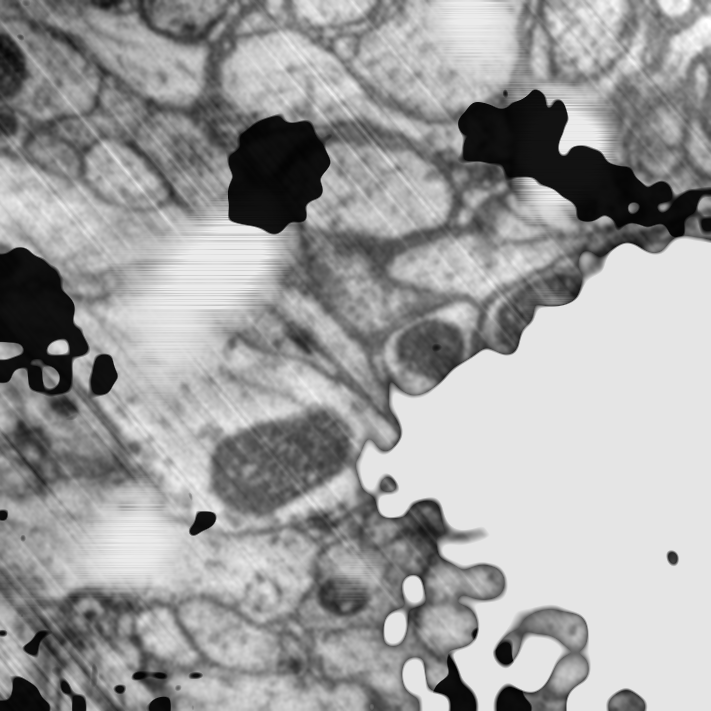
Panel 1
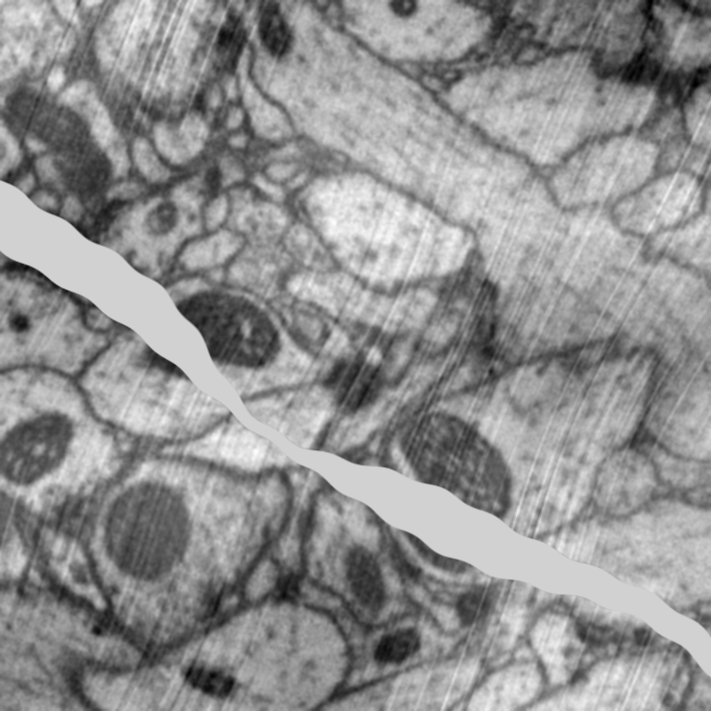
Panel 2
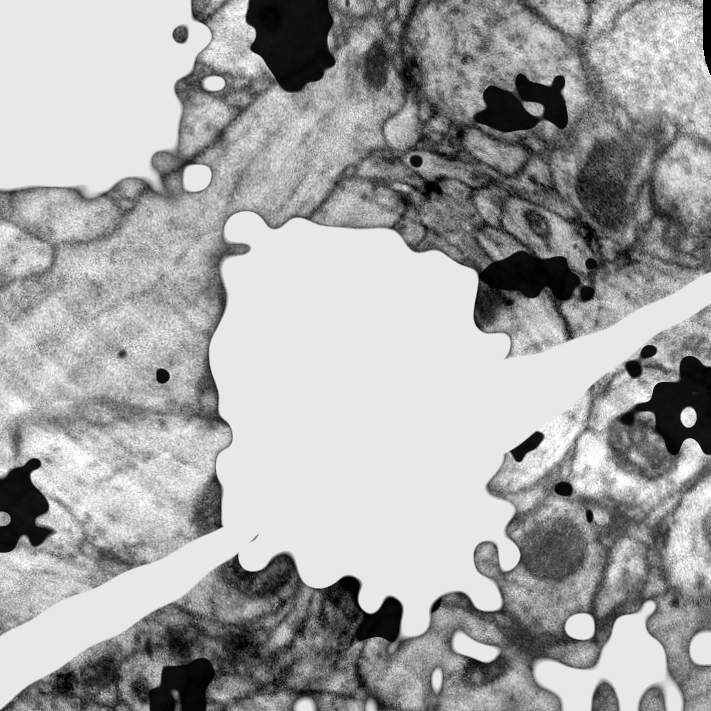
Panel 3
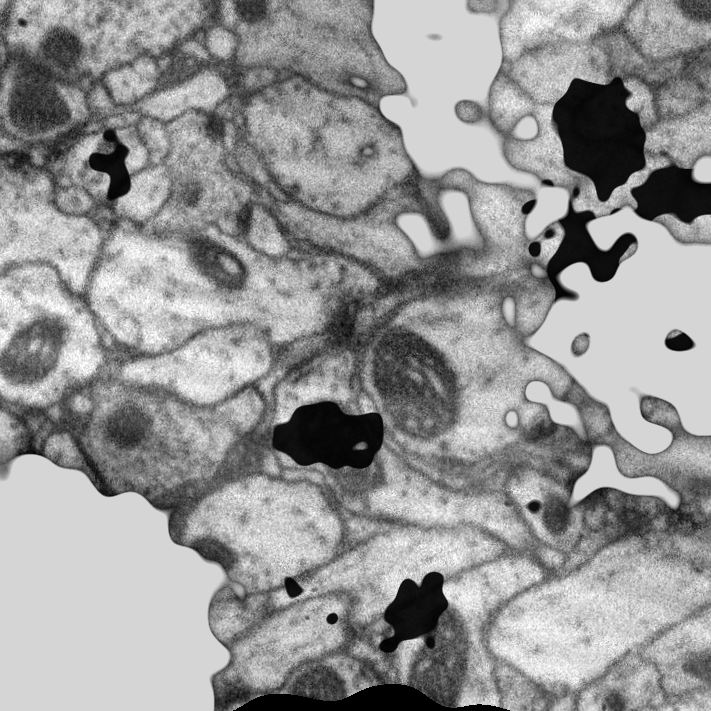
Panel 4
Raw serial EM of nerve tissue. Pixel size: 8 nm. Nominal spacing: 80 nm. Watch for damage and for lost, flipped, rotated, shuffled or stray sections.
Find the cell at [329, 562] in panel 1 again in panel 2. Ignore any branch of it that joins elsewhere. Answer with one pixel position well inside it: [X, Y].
[411, 641]

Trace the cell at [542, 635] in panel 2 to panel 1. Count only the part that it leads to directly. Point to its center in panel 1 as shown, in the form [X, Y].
[157, 629]

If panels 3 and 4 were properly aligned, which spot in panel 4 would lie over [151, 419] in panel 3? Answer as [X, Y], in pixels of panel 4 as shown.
[491, 281]

